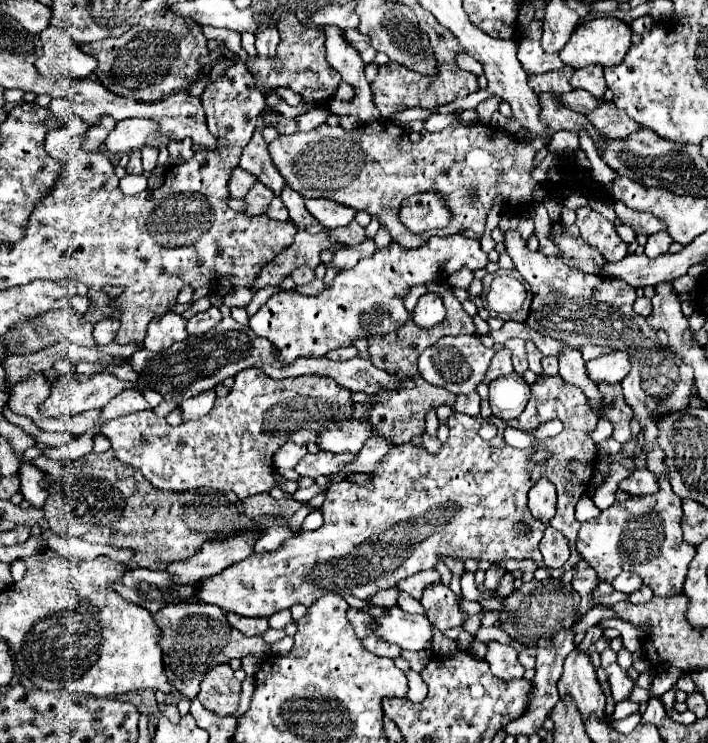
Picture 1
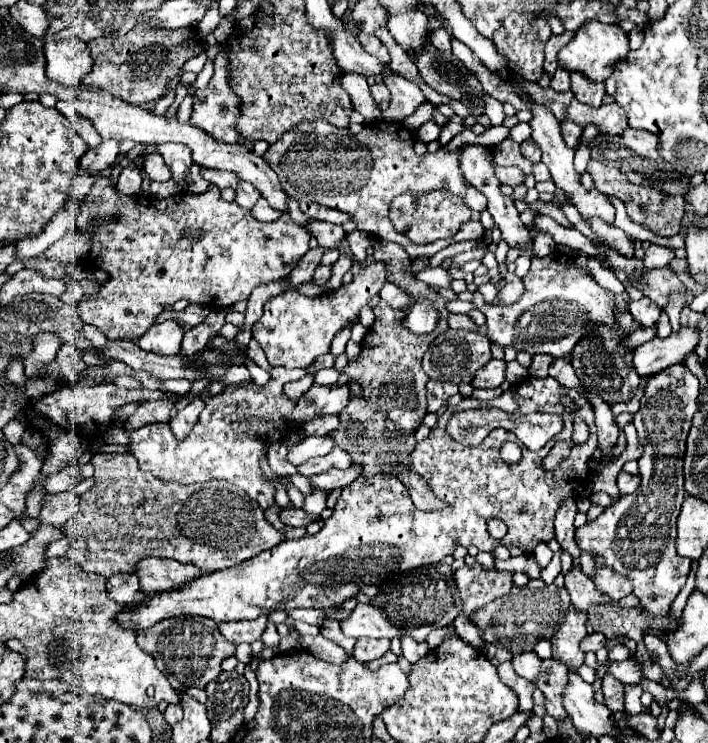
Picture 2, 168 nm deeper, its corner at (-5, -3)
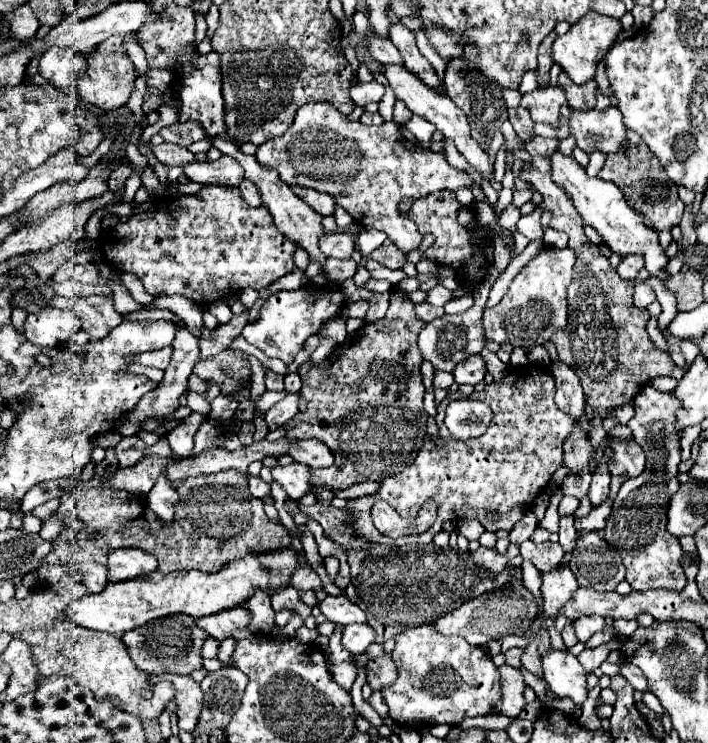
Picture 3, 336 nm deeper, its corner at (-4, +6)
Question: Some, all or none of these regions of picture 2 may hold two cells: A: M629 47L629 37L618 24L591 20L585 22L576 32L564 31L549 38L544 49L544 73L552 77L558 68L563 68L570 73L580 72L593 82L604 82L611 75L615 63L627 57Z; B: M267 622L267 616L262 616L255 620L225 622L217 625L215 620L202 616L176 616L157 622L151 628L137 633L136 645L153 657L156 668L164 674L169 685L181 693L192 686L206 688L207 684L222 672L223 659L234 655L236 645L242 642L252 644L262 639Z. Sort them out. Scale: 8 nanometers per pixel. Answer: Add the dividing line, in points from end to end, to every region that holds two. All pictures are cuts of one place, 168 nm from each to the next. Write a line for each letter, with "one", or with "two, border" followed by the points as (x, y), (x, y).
A: two, border (574, 32), (570, 39), (556, 53), (558, 67)
B: two, border (218, 625), (218, 631), (235, 645)

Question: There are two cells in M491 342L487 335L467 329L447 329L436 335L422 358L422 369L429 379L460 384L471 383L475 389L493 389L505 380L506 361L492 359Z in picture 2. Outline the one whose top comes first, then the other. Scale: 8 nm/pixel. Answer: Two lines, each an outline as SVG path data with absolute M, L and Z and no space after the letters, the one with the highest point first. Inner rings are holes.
M447 329L446 332L436 335L427 352L422 358L422 369L429 379L435 381L460 384L470 383L475 373L492 359L491 342L487 335L467 329Z
M491 359L486 366L483 366L483 369L479 369L478 373L475 373L470 383L475 389L498 388L505 380L505 374L506 361Z

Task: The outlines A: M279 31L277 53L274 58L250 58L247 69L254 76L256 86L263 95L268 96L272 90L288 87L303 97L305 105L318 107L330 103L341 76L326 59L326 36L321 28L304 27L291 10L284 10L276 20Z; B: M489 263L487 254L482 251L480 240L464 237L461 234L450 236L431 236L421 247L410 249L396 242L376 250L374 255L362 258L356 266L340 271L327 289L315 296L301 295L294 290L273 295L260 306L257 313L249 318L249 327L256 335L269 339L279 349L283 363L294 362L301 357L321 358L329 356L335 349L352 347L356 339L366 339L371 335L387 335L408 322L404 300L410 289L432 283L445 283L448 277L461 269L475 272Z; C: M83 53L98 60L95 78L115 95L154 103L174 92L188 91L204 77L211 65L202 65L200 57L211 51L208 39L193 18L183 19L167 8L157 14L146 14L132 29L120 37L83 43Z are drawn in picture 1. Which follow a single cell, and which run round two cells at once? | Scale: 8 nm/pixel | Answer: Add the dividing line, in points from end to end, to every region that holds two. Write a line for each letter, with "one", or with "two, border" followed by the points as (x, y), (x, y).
A: one
B: one
C: one

